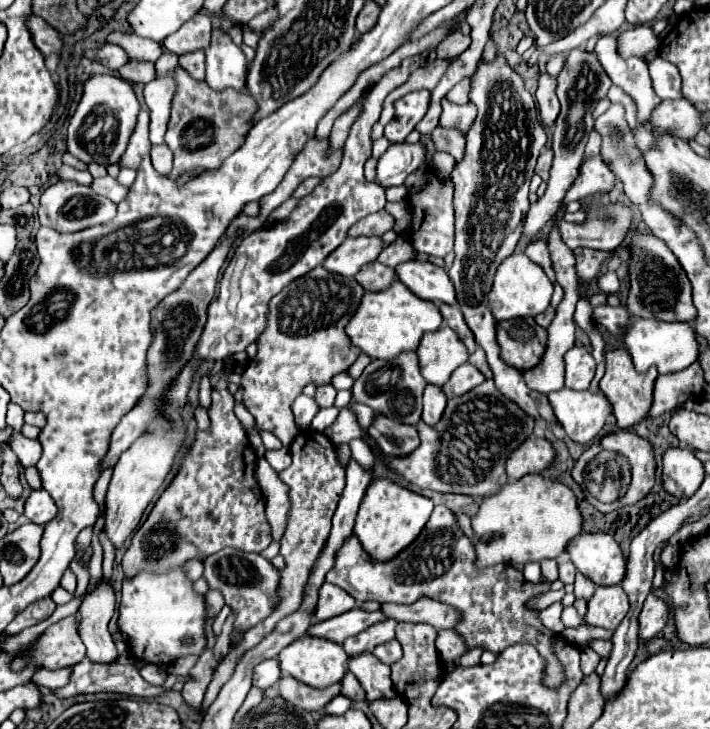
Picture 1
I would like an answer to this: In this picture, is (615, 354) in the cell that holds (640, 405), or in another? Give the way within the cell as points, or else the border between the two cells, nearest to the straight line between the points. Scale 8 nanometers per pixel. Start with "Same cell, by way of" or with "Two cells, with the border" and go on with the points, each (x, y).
Same cell, by way of (624, 389)

